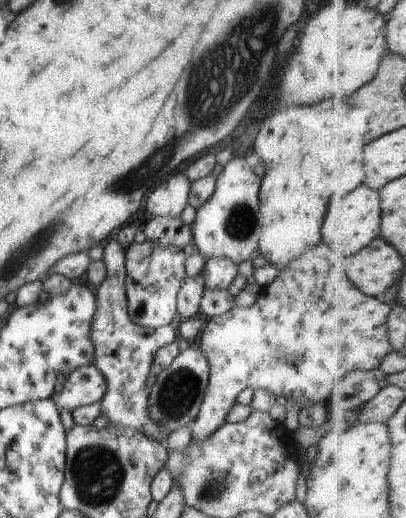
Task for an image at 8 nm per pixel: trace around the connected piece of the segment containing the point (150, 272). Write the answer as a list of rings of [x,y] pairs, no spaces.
[[[148,239],[141,243],[132,242],[126,249],[127,311],[134,324],[147,329],[157,329],[178,321],[177,292],[187,277],[184,269],[186,258],[180,247],[162,246]]]

